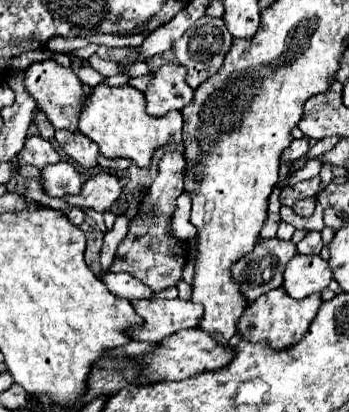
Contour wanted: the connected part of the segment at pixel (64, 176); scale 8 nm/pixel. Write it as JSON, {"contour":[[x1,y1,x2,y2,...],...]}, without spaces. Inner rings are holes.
{"contour":[[59,161,41,169,41,187,49,197,65,197,79,193,83,185,81,173,67,161]]}

